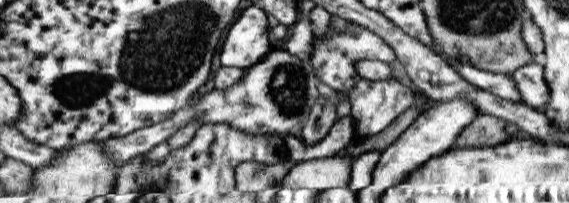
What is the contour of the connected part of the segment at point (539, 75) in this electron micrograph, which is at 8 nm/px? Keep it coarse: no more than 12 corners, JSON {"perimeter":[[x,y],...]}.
{"perimeter":[[546,55],[513,72],[523,103],[543,109],[551,100]]}

